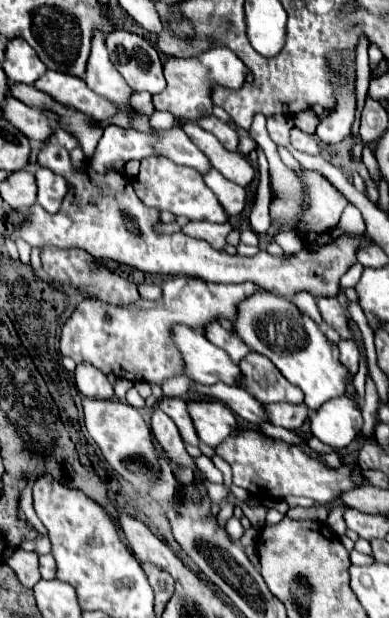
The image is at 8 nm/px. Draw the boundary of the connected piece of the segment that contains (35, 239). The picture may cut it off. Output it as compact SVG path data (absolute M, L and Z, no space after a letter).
M55 141L43 145L41 153L39 153L39 165L41 167L51 167L51 171L59 171L59 175L63 175L69 183L69 189L73 189L71 195L65 195L63 199L63 205L59 209L59 213L51 215L47 211L43 211L43 207L39 205L33 205L29 209L29 215L27 215L27 223L23 223L23 227L19 229L19 235L21 239L25 239L31 247L45 247L45 245L55 245L55 247L61 247L61 249L69 249L69 247L75 247L75 249L83 249L87 251L91 257L95 259L111 259L111 261L117 261L117 263L123 263L123 265L129 265L129 267L135 267L143 273L157 273L157 275L195 275L195 277L201 277L205 281L213 281L213 283L245 283L245 281L251 281L255 283L257 287L263 287L267 291L275 291L277 295L283 295L283 297L291 297L299 291L309 291L313 295L337 295L339 293L339 279L341 275L351 267L355 265L355 253L365 247L367 243L367 235L353 235L353 233L347 233L343 237L339 237L337 241L321 247L319 251L299 251L291 257L269 257L267 251L259 251L255 257L243 257L243 255L227 255L225 251L217 251L213 249L207 241L203 239L193 239L193 237L187 237L183 233L173 233L173 235L157 235L153 231L155 223L159 221L159 211L157 209L151 209L151 207L145 207L141 203L141 199L135 195L135 189L131 187L131 179L127 177L115 177L115 173L107 173L107 175L95 175L95 171L91 171L91 167L83 167L81 173L75 173L75 169L71 167L69 163L69 153L57 145Z

